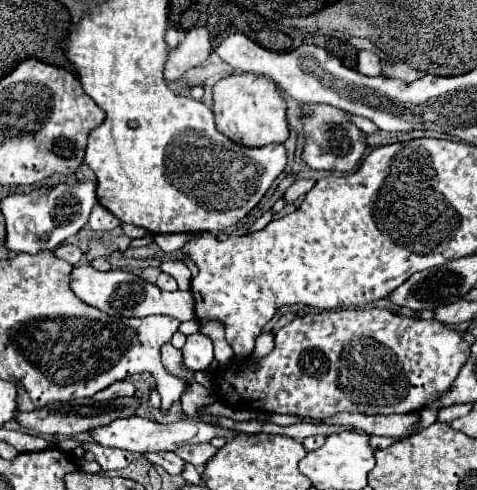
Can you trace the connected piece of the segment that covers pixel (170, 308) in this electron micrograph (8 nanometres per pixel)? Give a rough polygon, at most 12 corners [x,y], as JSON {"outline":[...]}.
{"outline":[[78,265],[70,289],[108,315],[194,319],[190,291]]}

